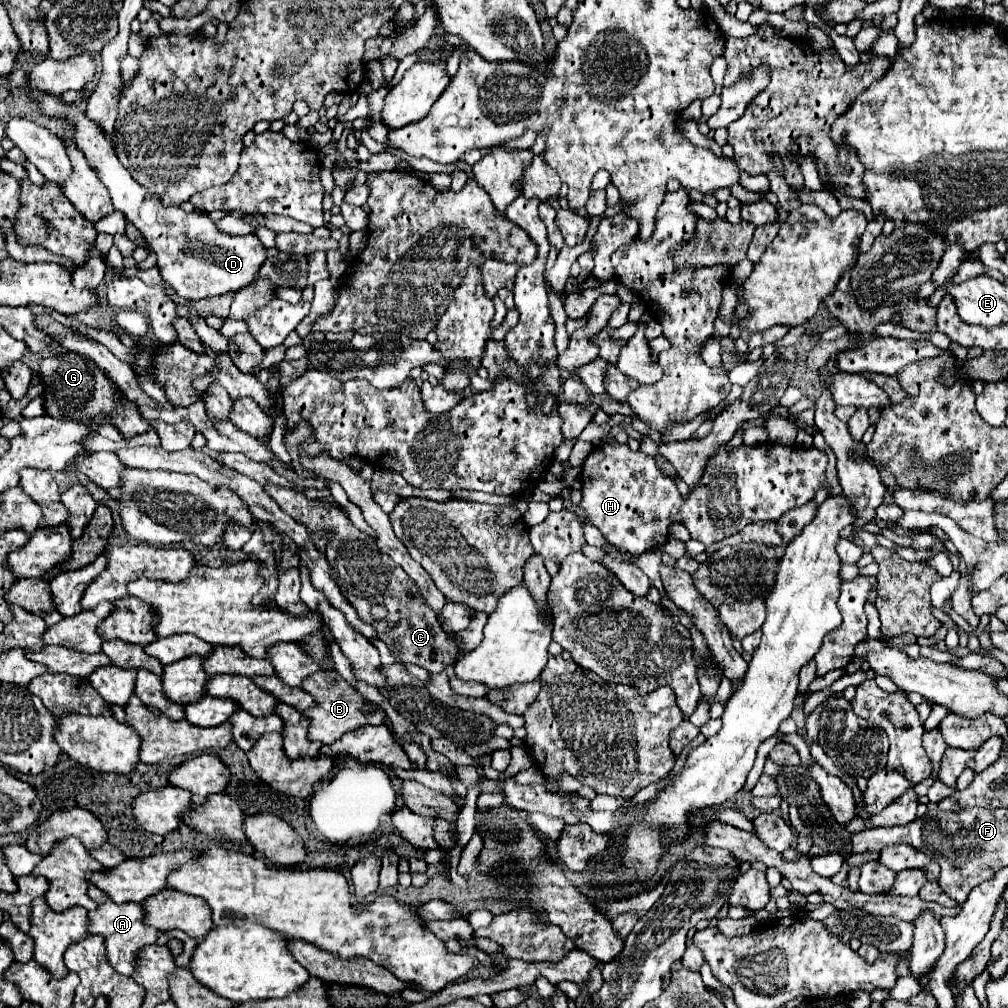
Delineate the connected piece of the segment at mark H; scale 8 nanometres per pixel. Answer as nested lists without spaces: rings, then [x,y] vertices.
[[[607,442],[601,448],[595,448],[583,464],[581,508],[587,512],[589,520],[601,530],[601,534],[615,548],[627,548],[627,552],[633,554],[643,554],[663,546],[667,540],[667,530],[673,522],[687,524],[693,540],[711,546],[713,542],[719,542],[725,536],[733,536],[741,532],[747,524],[753,524],[757,520],[779,520],[783,512],[813,500],[815,490],[819,488],[819,484],[825,482],[825,466],[827,466],[827,456],[817,448],[779,446],[779,444],[741,446],[733,452],[727,452],[727,448],[719,448],[717,456],[709,460],[699,488],[691,490],[689,500],[685,502],[675,482],[659,472],[651,456],[643,452],[631,452],[627,444]]]

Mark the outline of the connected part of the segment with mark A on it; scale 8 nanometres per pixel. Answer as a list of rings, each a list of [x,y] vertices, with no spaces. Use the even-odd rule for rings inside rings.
[[[89,886],[89,898],[93,898],[99,906],[97,910],[89,912],[89,932],[91,934],[99,934],[105,938],[105,950],[107,950],[107,960],[109,964],[125,976],[133,974],[133,966],[135,966],[135,958],[137,952],[143,946],[149,946],[157,940],[159,932],[155,928],[145,926],[143,922],[143,906],[141,904],[115,904],[113,900],[109,900],[109,896],[105,896],[105,892],[97,890],[95,886]]]

